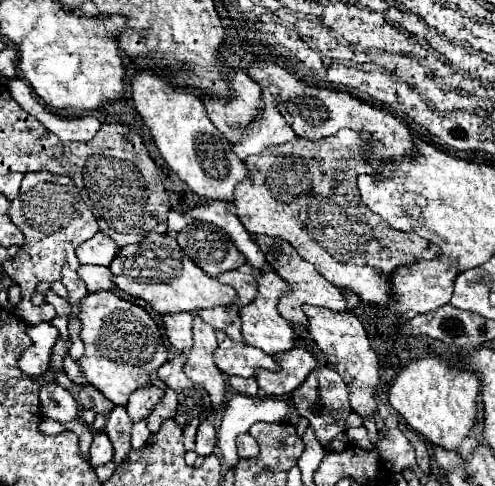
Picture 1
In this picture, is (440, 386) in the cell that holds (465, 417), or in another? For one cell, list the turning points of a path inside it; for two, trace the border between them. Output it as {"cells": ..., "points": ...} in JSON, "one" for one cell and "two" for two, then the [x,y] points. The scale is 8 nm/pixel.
{"cells":"one","points":[[454,421],[443,403]]}

